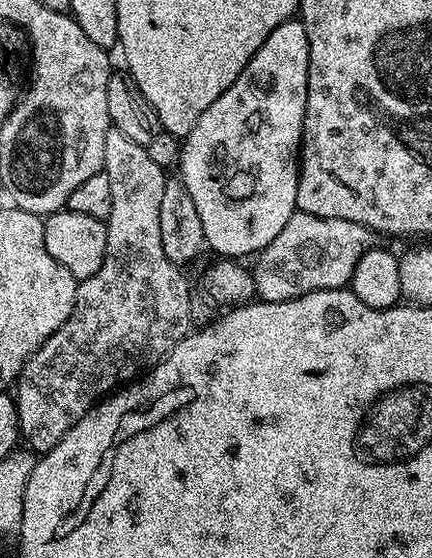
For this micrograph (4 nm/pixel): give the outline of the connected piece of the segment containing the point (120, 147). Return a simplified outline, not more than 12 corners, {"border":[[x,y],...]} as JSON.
{"border":[[112,127],[104,263],[26,360],[18,432],[52,451],[192,329],[164,255],[167,170]]}

